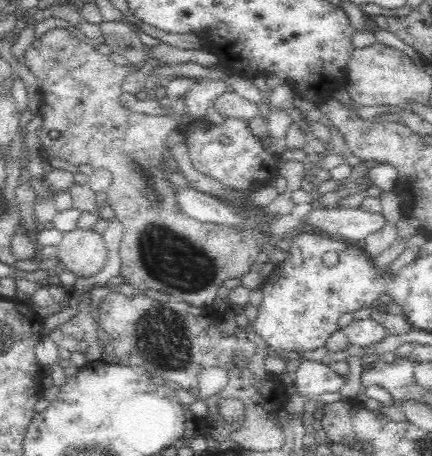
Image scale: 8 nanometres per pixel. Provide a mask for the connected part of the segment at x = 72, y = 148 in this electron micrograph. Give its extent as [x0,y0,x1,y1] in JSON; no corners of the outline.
[22,28,269,307]

